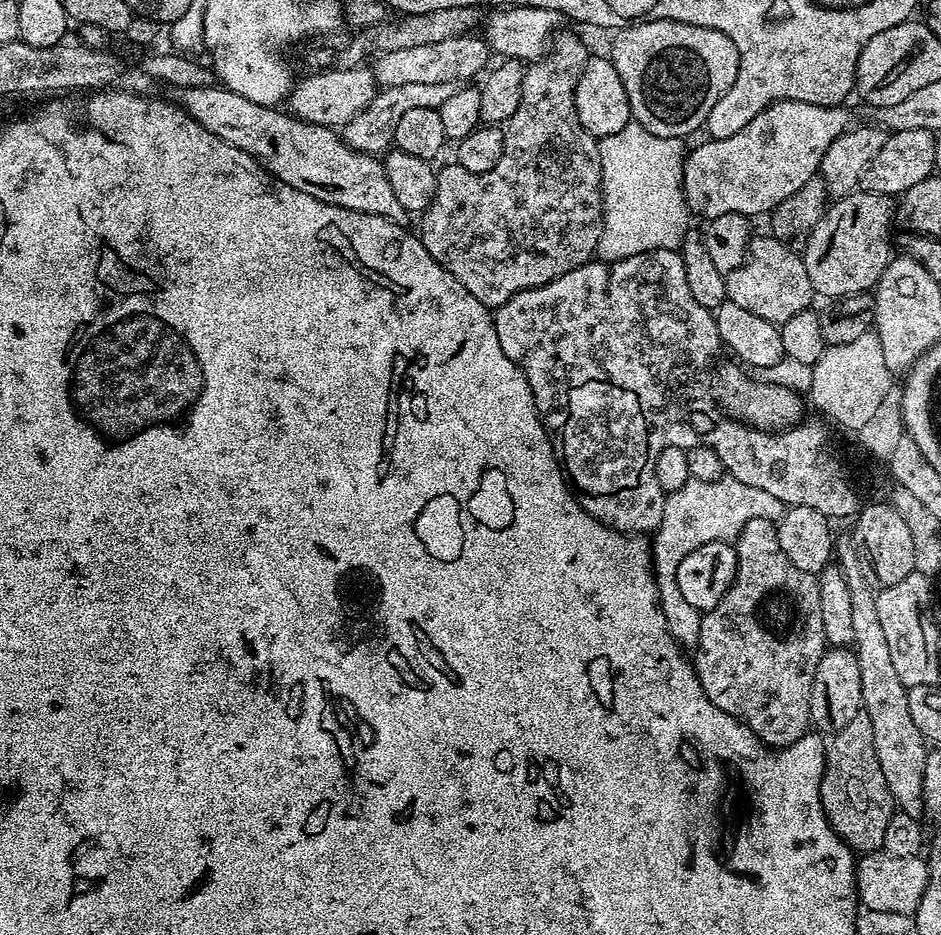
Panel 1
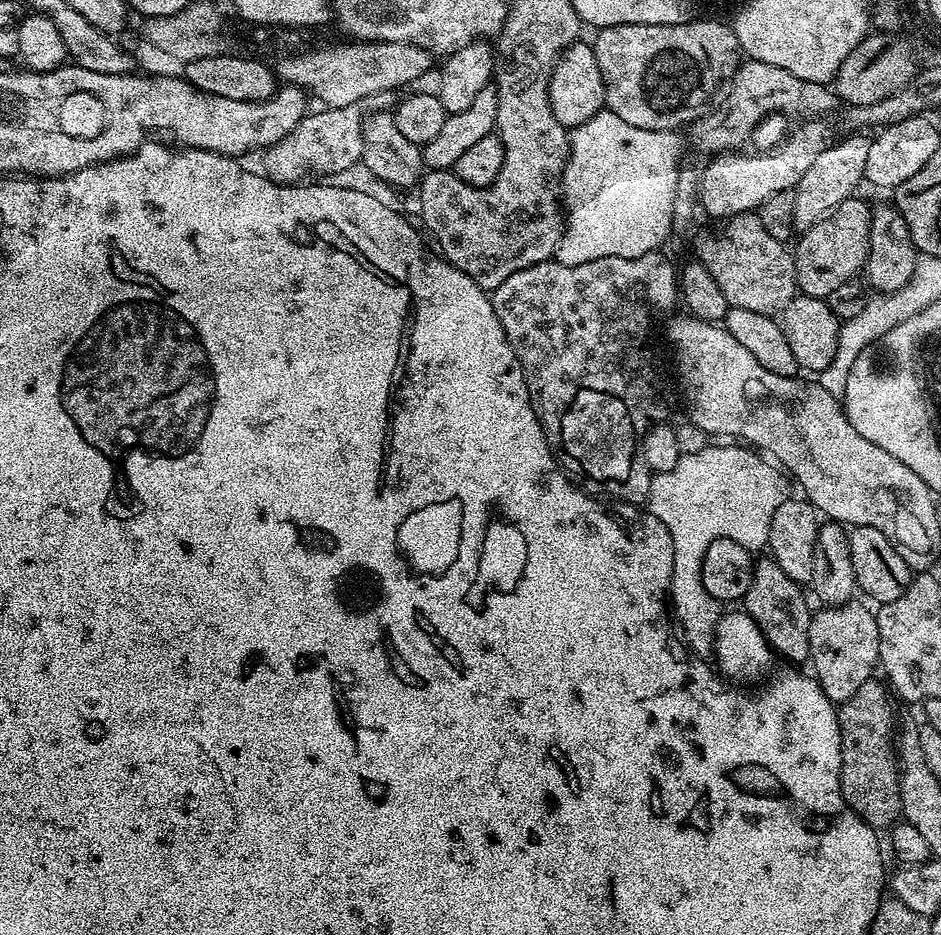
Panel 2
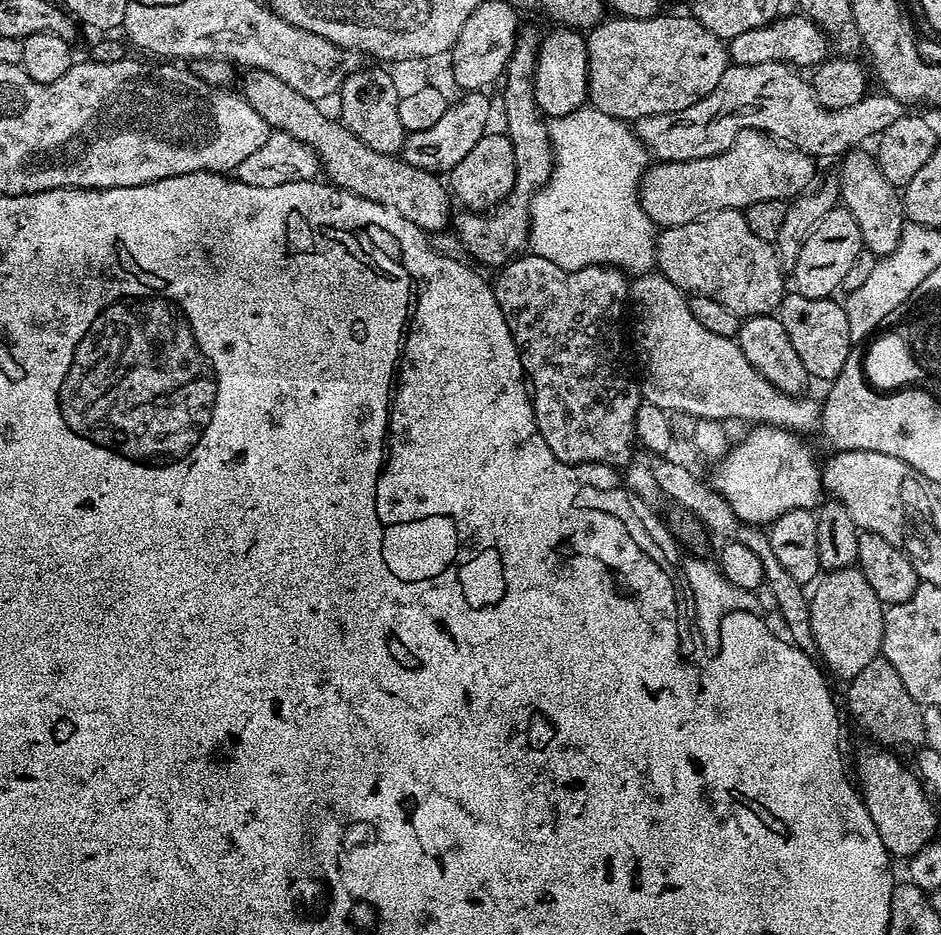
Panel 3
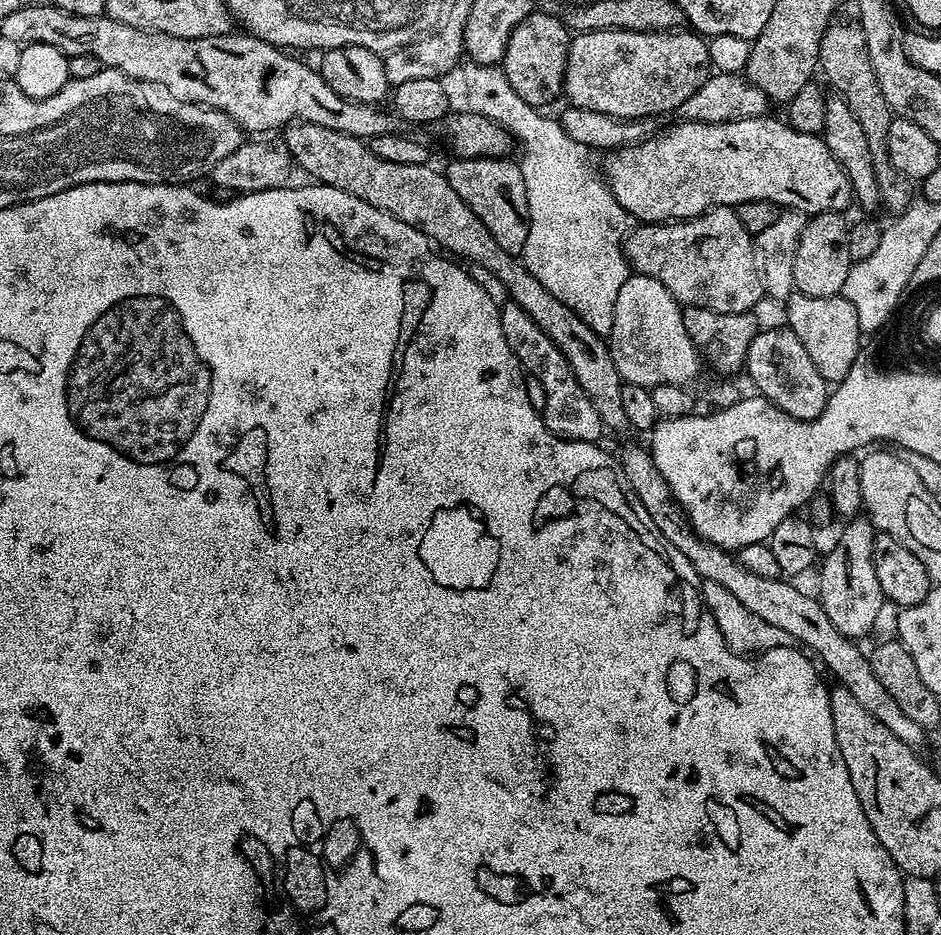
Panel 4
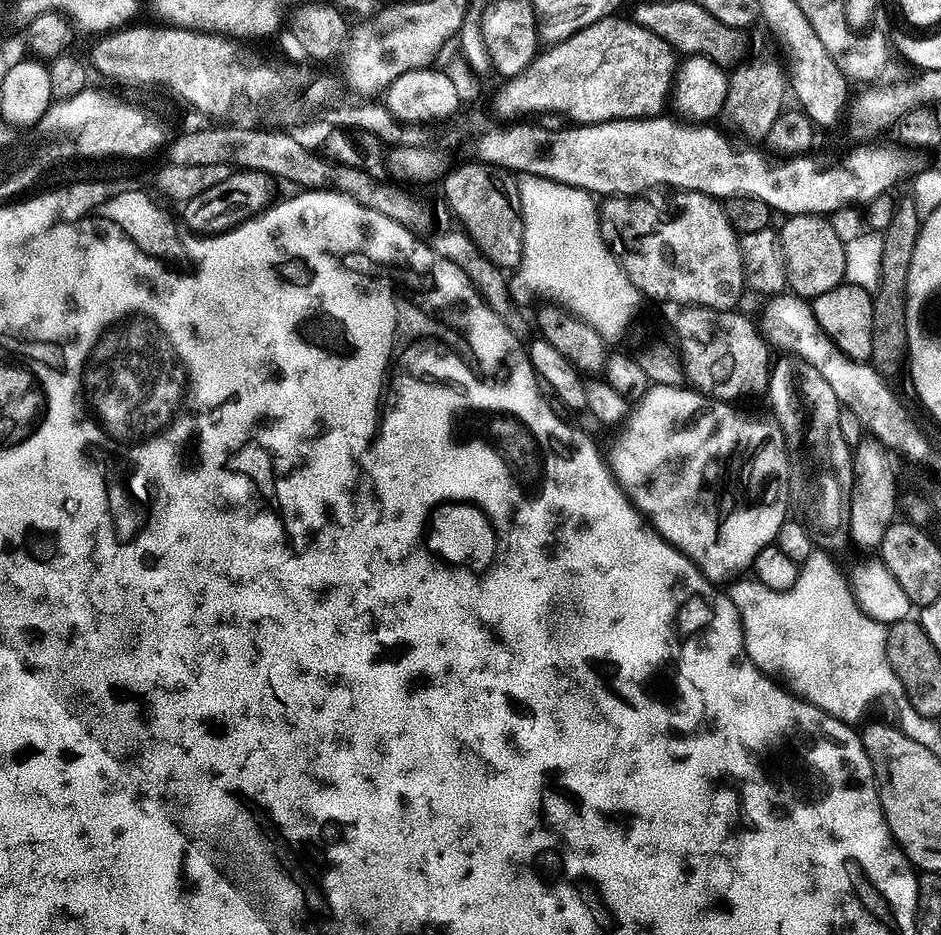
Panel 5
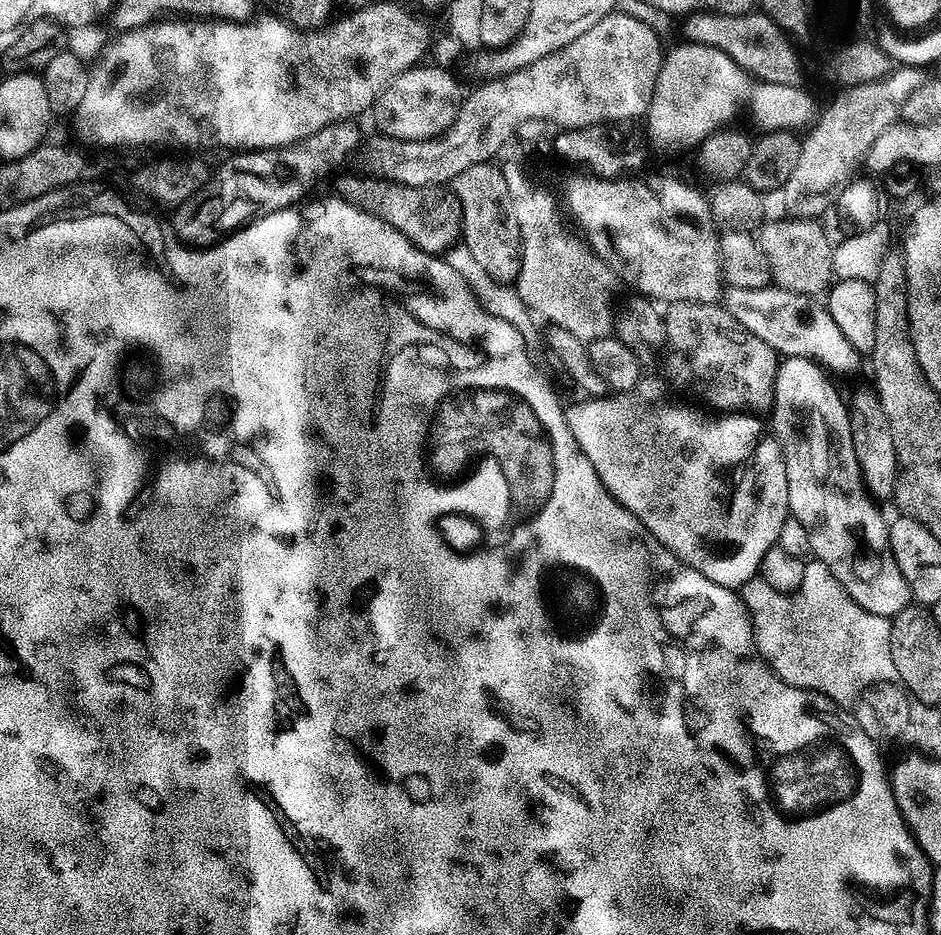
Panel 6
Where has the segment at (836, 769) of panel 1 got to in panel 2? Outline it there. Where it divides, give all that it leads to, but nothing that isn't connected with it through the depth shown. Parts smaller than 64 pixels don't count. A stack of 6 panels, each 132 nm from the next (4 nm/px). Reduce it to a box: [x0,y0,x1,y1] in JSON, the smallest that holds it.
[839,679,901,829]

